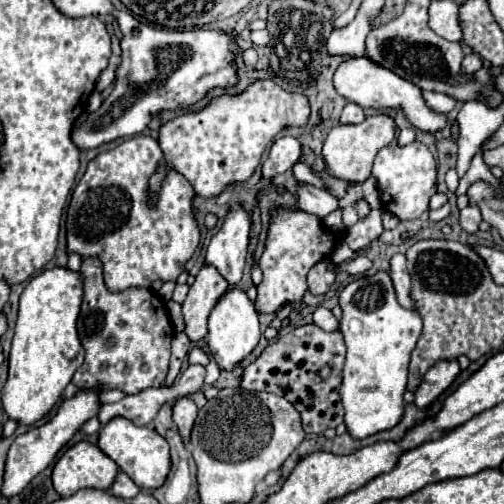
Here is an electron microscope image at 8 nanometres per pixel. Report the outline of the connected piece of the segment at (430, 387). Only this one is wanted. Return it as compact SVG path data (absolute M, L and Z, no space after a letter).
M441 360L435 366L431 366L415 392L415 404L419 408L427 408L441 392L449 388L457 374L459 374L457 360Z

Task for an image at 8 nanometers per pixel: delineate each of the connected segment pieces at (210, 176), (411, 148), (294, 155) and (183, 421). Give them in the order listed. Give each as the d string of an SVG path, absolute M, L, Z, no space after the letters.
M257 80L243 94L215 98L201 112L163 124L159 146L167 166L179 170L193 184L197 196L209 198L221 194L231 182L247 180L273 136L285 126L303 126L309 112L309 102L301 94L289 94L271 80Z
M421 142L407 146L387 146L375 158L373 176L383 190L383 206L401 220L415 220L429 210L429 200L437 192L437 164L433 154Z
M283 136L273 142L267 160L263 162L263 178L273 178L287 172L301 156L301 144L293 136Z
M183 396L183 398L175 400L175 404L173 404L173 422L177 424L185 444L189 444L189 434L191 434L195 418L197 418L197 406L191 398Z

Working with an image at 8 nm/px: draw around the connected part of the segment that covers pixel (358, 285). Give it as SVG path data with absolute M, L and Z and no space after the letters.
M377 272L375 276L363 276L357 282L353 280L339 294L339 306L343 310L343 318L339 324L341 334L345 336L347 360L343 366L343 384L341 384L341 402L345 408L345 424L347 432L353 438L365 438L381 430L393 428L403 416L403 394L407 384L407 366L411 358L411 350L421 336L421 316L413 310L405 310L399 306L395 288L389 272Z

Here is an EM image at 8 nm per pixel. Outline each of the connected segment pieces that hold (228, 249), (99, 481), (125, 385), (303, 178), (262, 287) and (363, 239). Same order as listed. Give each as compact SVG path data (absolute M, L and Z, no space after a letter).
M233 204L223 220L219 232L211 238L207 248L207 264L213 264L225 280L233 286L241 280L247 248L249 248L251 216L243 204Z
M81 440L67 448L53 466L53 486L59 496L73 496L81 488L109 490L119 466L95 444Z
M95 256L85 258L79 272L83 272L85 278L85 294L83 294L81 314L77 320L77 330L81 344L85 348L85 362L77 368L73 384L77 388L97 388L97 386L103 390L119 388L125 394L137 394L145 388L161 386L169 370L171 338L175 334L163 302L149 288L129 288L125 292L111 292L103 280L103 262Z
M302 162L296 163L293 166L292 170L293 175L297 180L308 184L313 184L318 188L323 188L324 190L326 190L326 187L324 186L322 180L319 177L312 174L306 164Z
M285 206L271 208L269 216L271 222L265 240L265 250L259 260L259 268L263 270L263 282L257 286L255 300L255 310L259 314L273 314L285 304L301 302L303 294L307 292L307 272L317 262L329 258L345 236L345 232L329 230L319 216L305 216L305 212L289 210Z
M371 210L371 214L365 220L359 220L355 226L347 230L347 244L351 250L359 250L367 244L371 244L375 238L383 234L381 226L381 210Z

